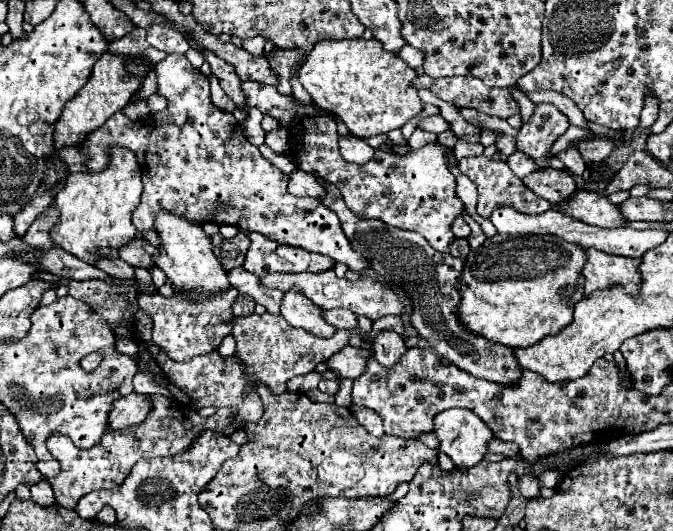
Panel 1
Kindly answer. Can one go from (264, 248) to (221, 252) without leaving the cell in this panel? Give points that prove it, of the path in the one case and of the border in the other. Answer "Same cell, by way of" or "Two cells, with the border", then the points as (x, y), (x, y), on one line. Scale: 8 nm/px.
Two cells, with the border (243, 266), (246, 258), (246, 253), (250, 248), (250, 238), (248, 237), (247, 232)

